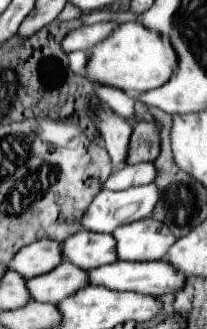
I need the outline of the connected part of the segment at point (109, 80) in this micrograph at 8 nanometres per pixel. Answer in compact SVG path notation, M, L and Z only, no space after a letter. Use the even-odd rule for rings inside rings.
M131 20L121 24L115 34L99 42L99 46L93 46L87 64L87 78L95 84L109 84L129 94L141 94L167 84L175 74L177 62L179 54L163 34Z

